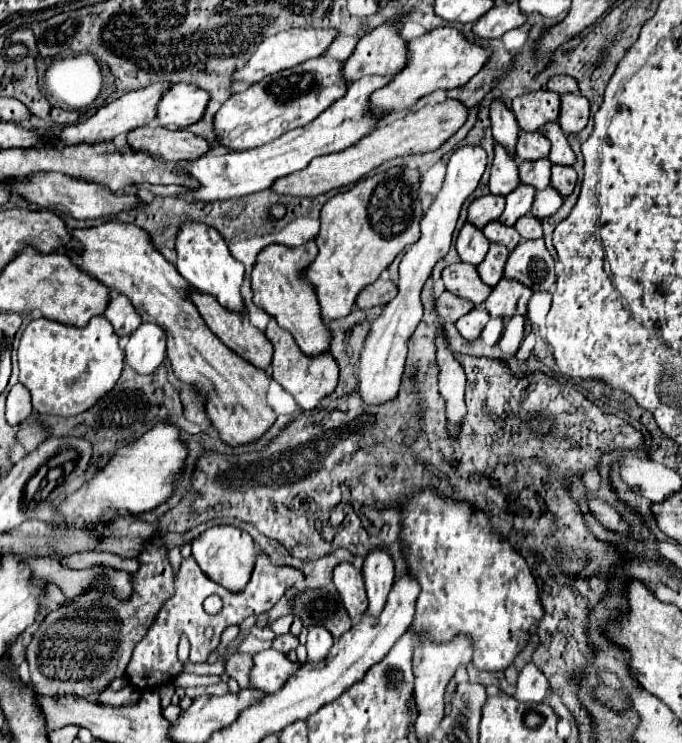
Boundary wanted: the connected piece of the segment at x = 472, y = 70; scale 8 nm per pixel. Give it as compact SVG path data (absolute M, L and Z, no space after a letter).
M449 25L427 31L425 35L409 41L409 53L411 59L407 67L401 73L397 73L387 87L377 89L371 95L371 105L381 109L383 113L399 113L415 105L423 95L429 95L437 89L447 91L447 89L463 87L473 75L477 75L483 69L483 65L491 57L491 49L469 43L457 27L449 27Z

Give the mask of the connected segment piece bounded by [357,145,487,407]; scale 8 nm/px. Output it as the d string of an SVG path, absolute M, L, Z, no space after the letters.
M461 145L459 149L453 151L453 155L447 163L447 175L445 175L443 187L421 219L421 239L407 249L407 253L403 255L403 259L399 263L399 283L397 283L399 293L395 295L395 299L391 303L387 303L383 307L383 313L371 325L365 345L361 349L357 387L359 387L359 397L361 397L363 405L367 405L367 407L387 405L399 393L405 359L407 359L407 343L415 331L415 325L419 325L419 321L423 317L423 305L421 305L419 293L421 293L425 281L429 279L433 265L447 255L461 205L477 189L479 179L485 171L485 165L487 165L487 153L479 145Z

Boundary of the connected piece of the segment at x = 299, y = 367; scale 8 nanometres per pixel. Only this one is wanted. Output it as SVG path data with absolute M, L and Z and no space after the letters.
M275 319L269 321L269 327L265 331L267 339L273 345L273 361L271 361L271 369L273 369L273 379L295 397L295 401L299 403L299 407L303 411L313 411L317 409L319 401L327 395L331 395L335 391L337 385L337 375L339 375L339 367L335 365L335 359L331 353L323 353L319 357L307 357L295 343L295 339L291 337L289 331L281 329Z

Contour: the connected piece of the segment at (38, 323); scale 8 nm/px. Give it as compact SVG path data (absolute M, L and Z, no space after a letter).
M103 315L93 317L81 329L69 327L63 323L55 323L51 319L43 319L43 317L33 319L21 335L17 357L19 357L19 381L31 393L33 409L43 415L61 415L61 417L79 415L79 413L91 409L101 397L111 393L111 389L115 387L115 383L121 377L123 361L125 361L125 353L119 347L119 337L117 337L113 325Z

